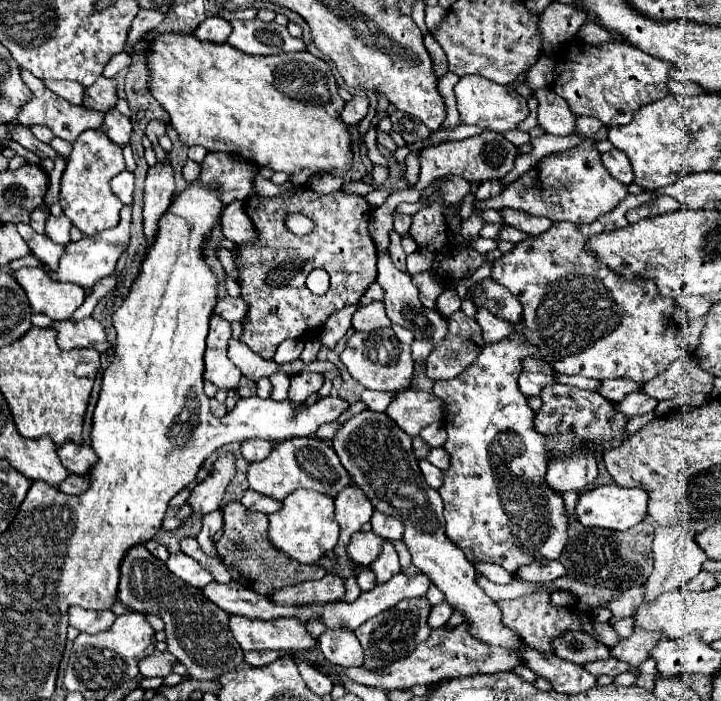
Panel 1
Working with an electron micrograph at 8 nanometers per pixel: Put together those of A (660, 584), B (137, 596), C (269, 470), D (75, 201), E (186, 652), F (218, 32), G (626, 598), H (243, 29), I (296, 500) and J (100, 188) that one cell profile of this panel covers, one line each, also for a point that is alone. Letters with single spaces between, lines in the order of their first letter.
A
B E
C
D J
F
G
H
I

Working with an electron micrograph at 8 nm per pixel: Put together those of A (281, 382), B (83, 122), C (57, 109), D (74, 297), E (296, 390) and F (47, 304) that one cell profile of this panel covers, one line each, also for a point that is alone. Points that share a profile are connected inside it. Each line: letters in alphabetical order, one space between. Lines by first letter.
A
B C
D F
E

